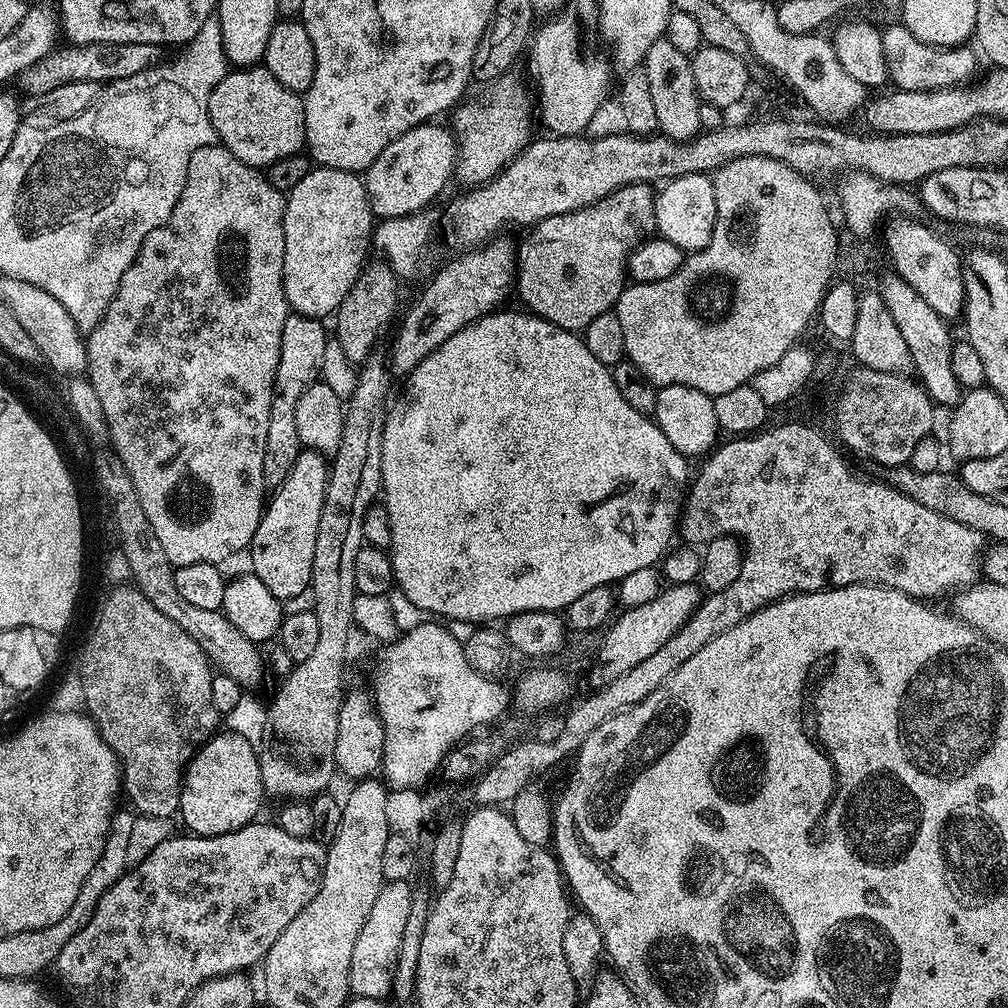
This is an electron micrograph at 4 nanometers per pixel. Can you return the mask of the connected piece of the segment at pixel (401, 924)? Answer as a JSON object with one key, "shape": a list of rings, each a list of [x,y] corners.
{"shape":[[[389,880],[378,894],[362,930],[358,942],[354,942],[354,954],[350,954],[350,992],[352,996],[384,1000],[392,996],[392,983],[398,962],[398,946],[410,914],[410,902],[414,888],[407,880]]]}

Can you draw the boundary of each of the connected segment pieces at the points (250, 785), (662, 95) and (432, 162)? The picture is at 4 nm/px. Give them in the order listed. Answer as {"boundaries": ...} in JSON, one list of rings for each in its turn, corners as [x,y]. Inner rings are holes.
{"boundaries":[[[[224,730],[207,740],[184,769],[180,811],[191,835],[217,836],[245,828],[259,817],[260,803],[265,800],[258,749],[233,732]]],[[[661,38],[654,42],[654,46],[650,46],[650,50],[646,50],[642,67],[646,78],[650,78],[650,95],[654,110],[658,114],[659,135],[668,136],[676,143],[686,143],[701,135],[698,110],[702,101],[694,86],[694,72],[689,53],[676,49],[667,38]]],[[[436,122],[414,126],[394,138],[394,142],[374,158],[366,173],[373,217],[389,220],[423,213],[424,207],[447,186],[448,176],[450,180],[454,172],[454,136],[444,128],[439,128]]]]}

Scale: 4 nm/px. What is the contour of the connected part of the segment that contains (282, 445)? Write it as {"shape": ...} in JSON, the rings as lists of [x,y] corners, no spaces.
{"shape":[[[290,314],[286,326],[282,326],[282,346],[278,358],[278,370],[274,374],[272,401],[270,402],[270,427],[266,429],[266,454],[264,455],[264,482],[269,489],[275,490],[286,482],[290,470],[300,457],[302,445],[298,438],[298,398],[306,394],[310,385],[321,379],[320,367],[330,332],[323,328],[315,316]]]}

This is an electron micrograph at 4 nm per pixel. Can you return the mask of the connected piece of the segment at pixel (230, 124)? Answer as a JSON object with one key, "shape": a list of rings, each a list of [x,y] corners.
{"shape":[[[240,66],[225,72],[222,82],[218,82],[218,86],[214,86],[210,94],[208,113],[217,141],[226,150],[230,150],[234,158],[246,162],[251,168],[264,170],[280,159],[298,156],[305,151],[306,118],[303,95],[286,90],[286,86],[282,86],[282,82],[278,82],[266,67]]]}

